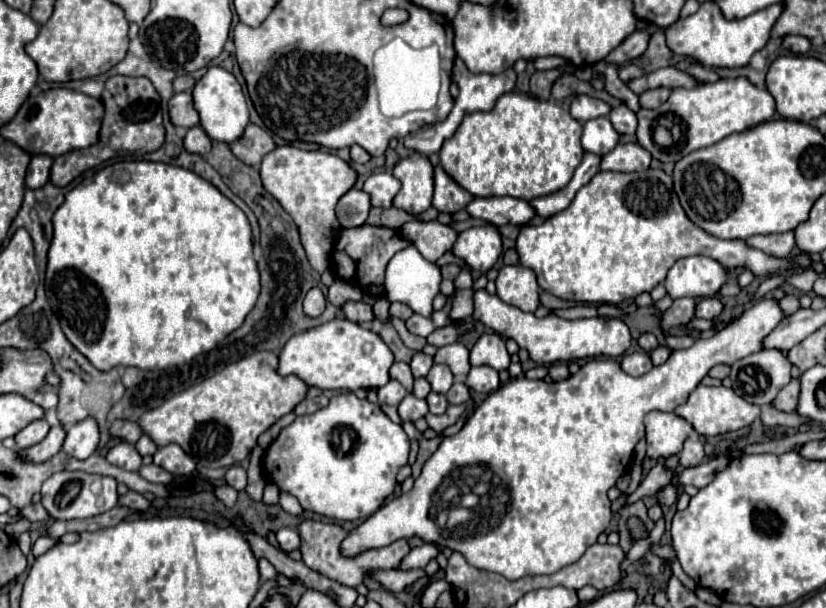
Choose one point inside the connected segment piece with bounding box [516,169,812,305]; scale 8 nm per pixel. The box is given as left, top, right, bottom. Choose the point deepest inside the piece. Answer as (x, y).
(604, 248)

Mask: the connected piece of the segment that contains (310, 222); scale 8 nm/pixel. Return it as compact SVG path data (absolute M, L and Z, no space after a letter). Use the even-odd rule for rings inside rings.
M284 145L276 147L262 159L260 179L264 189L282 205L282 209L286 209L286 213L298 225L310 265L314 265L318 273L324 273L330 267L330 255L340 233L334 207L338 199L354 185L356 171L338 155L326 151L304 151L292 145Z

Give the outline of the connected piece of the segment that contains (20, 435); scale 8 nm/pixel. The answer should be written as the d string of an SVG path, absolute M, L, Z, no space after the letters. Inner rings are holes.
M36 419L36 421L28 423L28 425L26 425L22 431L18 431L16 437L14 437L18 449L26 449L26 447L30 447L30 445L40 443L40 441L48 435L48 429L50 429L50 425L48 425L44 419Z

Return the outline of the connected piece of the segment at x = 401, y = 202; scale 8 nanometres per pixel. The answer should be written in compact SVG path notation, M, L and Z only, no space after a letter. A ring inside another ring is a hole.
M414 155L398 161L392 175L402 183L402 189L392 199L394 207L410 215L418 215L432 205L434 167L424 155Z

